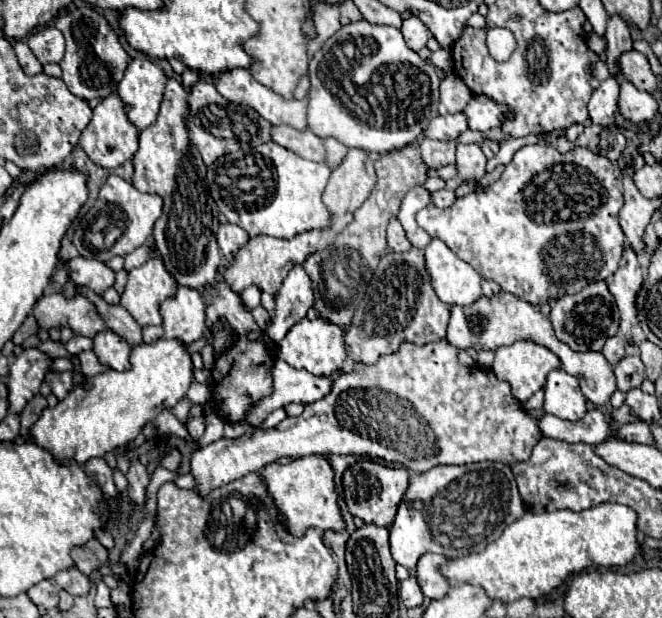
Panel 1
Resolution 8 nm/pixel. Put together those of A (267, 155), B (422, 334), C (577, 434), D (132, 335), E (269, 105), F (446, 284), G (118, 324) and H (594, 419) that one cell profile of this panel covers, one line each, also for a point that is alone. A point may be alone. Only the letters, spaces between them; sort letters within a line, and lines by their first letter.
A
B
C H
D G
E
F

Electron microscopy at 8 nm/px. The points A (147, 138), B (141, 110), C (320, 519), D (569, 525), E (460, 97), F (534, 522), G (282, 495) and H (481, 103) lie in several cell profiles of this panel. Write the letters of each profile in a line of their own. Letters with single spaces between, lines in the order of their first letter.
A
B
C G
D F
E
H

